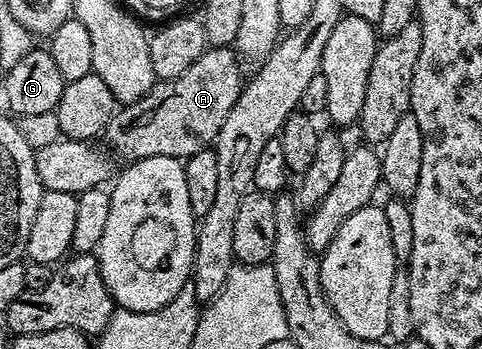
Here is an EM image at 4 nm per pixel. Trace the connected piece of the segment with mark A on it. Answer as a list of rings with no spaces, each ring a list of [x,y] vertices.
[[[210,47],[176,79],[158,81],[139,101],[122,105],[106,124],[104,141],[127,162],[145,157],[185,159],[217,142],[220,127],[236,103],[244,84],[243,66],[230,47]]]

